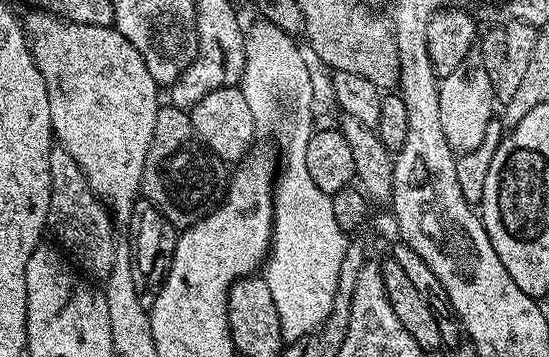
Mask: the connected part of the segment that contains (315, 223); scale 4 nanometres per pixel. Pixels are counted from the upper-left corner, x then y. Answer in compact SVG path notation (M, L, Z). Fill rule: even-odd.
M257 20L250 30L248 27L244 31L244 35L245 67L239 83L243 97L251 107L251 116L258 131L262 135L273 134L274 140L281 145L279 173L275 178L273 192L273 241L269 257L263 263L263 277L267 288L271 288L283 336L287 340L304 340L325 323L335 304L339 268L343 268L343 256L351 242L335 220L332 197L323 193L316 186L315 180L311 180L311 172L307 172L307 140L315 129L313 110L309 107L313 102L313 82L309 79L309 70L305 67L305 58L300 48L293 43L296 42L294 35L264 20Z

